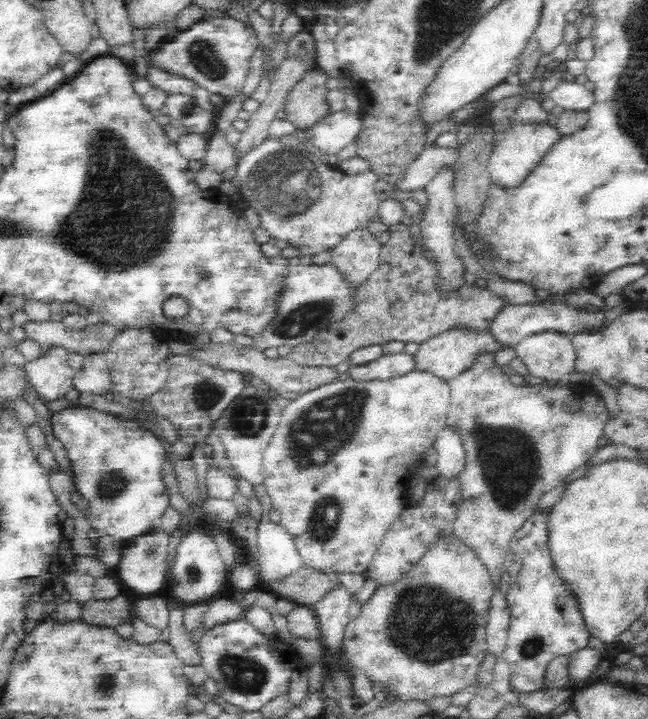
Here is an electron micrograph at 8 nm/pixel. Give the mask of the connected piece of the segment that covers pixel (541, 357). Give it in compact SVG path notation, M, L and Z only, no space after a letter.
M554 331L532 333L512 344L526 373L542 381L567 379L577 366L572 336Z

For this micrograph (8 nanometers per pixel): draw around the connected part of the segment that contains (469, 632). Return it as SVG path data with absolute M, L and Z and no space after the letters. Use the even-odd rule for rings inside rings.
M446 535L432 541L427 546L427 549L417 558L417 561L400 578L397 578L394 582L380 585L376 592L363 603L360 614L356 618L352 618L348 623L346 634L344 634L343 650L349 666L356 668L358 672L367 676L372 684L379 684L381 690L388 695L394 695L402 701L426 701L435 696L448 696L468 688L476 680L478 667L488 649L486 625L489 617L490 597L494 586L495 584L491 579L488 568L486 568L486 565L483 564L476 552L463 544L454 535Z

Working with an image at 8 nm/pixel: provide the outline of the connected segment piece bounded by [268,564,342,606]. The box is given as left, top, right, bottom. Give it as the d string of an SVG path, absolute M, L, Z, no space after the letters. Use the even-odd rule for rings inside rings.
M302 565L276 584L268 584L270 591L279 598L291 600L296 604L312 606L328 592L342 587L340 574L326 573L312 567Z

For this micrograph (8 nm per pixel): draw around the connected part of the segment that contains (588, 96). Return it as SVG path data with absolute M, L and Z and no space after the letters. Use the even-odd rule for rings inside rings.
M571 78L554 88L549 97L554 104L563 107L566 111L587 111L595 101L593 91L585 85L575 83Z

